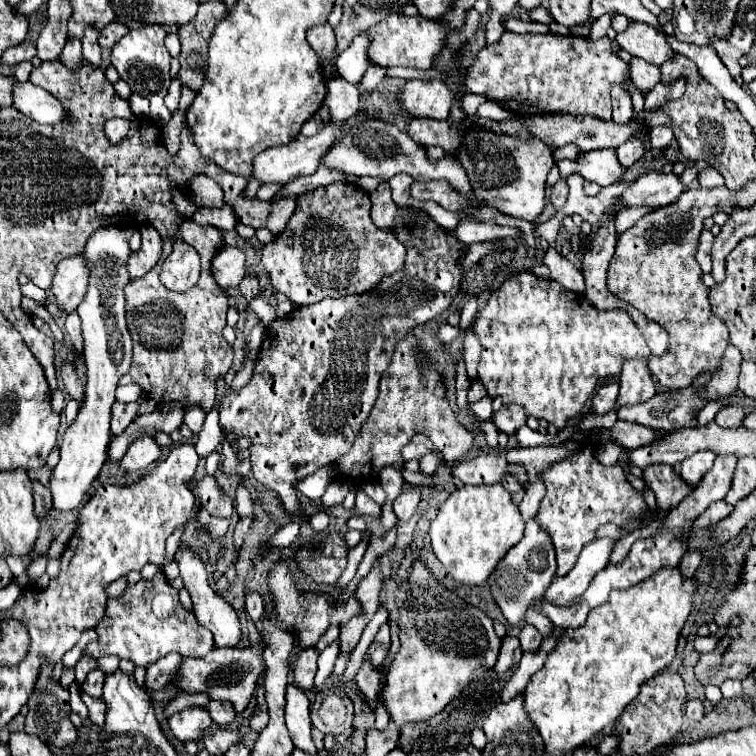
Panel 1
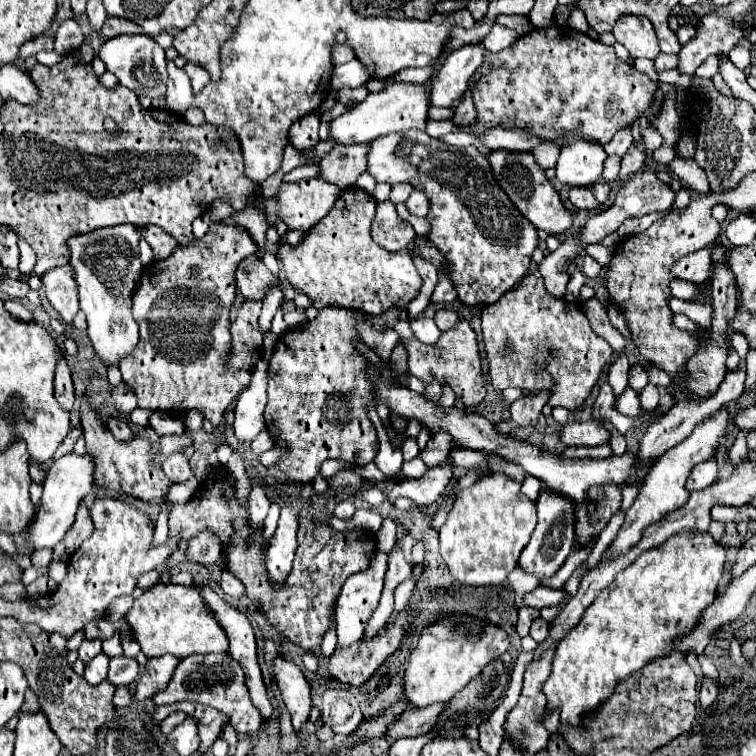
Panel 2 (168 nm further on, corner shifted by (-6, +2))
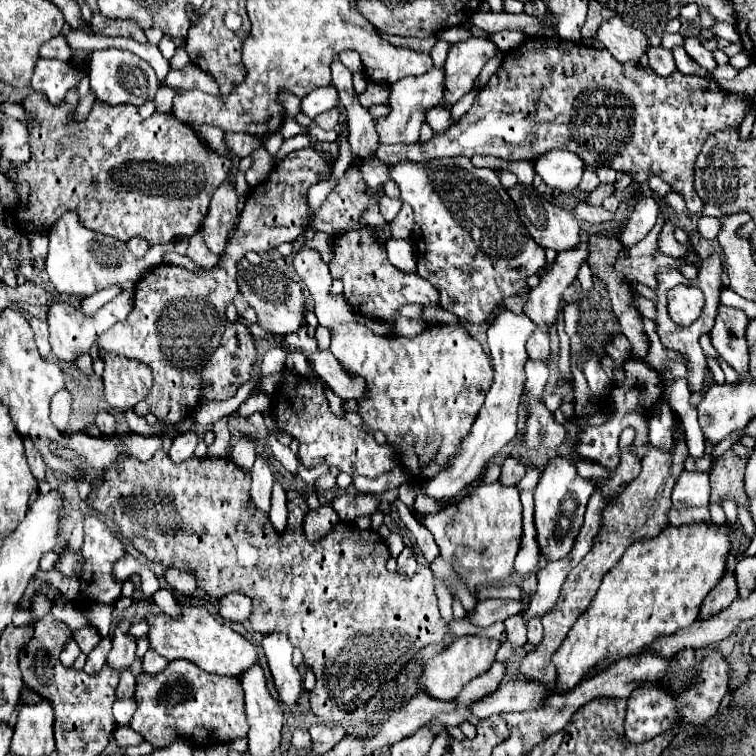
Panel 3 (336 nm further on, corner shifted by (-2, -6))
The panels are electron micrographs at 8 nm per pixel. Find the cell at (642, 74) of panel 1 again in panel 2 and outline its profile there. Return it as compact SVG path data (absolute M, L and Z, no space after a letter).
M660 53L660 55L654 59L654 67L656 67L656 71L674 69L674 67L678 67L678 55L666 55L666 53Z

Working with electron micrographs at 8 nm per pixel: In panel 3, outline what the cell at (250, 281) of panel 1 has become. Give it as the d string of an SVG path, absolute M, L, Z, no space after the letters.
M236 323L236 325L240 325L240 327L238 327L238 331L234 331L234 337L222 337L220 347L212 353L210 363L208 363L208 365L204 367L204 371L202 371L202 395L204 395L204 401L210 401L210 399L226 401L226 399L234 397L236 389L238 389L244 381L248 381L248 379L252 377L252 369L254 369L254 365L256 365L256 341L254 341L254 337L252 337L252 333L250 333L250 325L242 325L242 323Z

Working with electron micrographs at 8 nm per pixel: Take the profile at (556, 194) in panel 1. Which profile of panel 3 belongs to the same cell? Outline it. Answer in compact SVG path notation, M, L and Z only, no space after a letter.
M578 201L574 213L576 213L578 219L588 221L588 223L606 223L606 221L612 221L612 213L608 213L602 207L594 207L594 205L586 203L586 201Z

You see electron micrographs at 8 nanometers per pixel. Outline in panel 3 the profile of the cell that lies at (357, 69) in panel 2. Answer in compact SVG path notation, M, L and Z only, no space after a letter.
M330 83L326 87L314 89L310 95L306 95L302 99L302 113L306 113L310 119L314 119L318 113L324 113L332 107L338 107L338 103L340 103L338 89L334 83Z

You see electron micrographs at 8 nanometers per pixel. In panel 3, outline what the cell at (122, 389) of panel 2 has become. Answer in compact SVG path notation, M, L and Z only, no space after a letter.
M104 355L104 363L104 395L114 411L128 411L148 395L152 371L146 365L118 355Z

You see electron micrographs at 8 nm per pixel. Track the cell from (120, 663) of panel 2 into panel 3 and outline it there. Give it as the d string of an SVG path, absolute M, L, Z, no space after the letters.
M128 621L118 623L118 627L114 629L112 651L108 653L108 661L106 661L114 671L128 669L136 659L136 639L128 637L128 629L130 629Z

